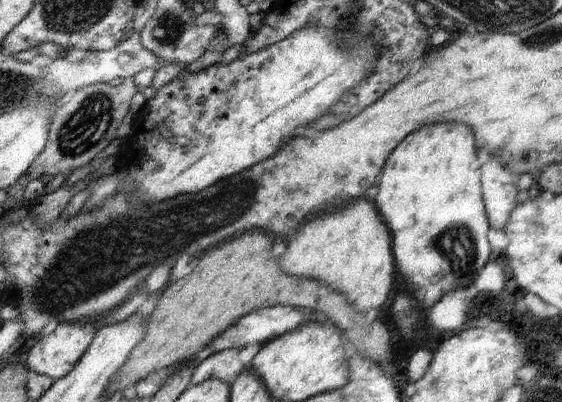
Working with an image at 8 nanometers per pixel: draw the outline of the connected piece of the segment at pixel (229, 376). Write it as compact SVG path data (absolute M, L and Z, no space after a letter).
M228 349L209 357L206 361L199 361L194 371L192 385L201 385L207 379L221 379L231 386L246 368L241 363L239 355L241 355L239 349Z

